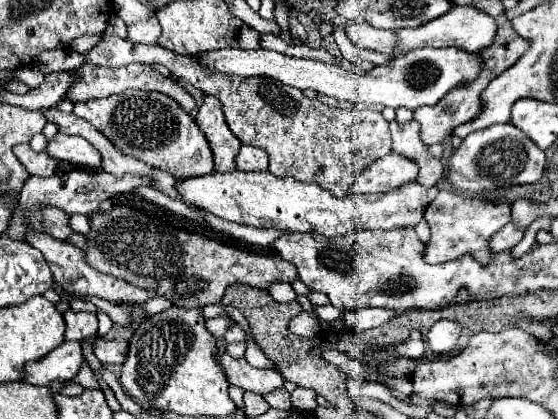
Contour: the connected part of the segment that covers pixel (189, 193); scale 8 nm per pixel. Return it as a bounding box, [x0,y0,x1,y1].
[176,172,426,236]

